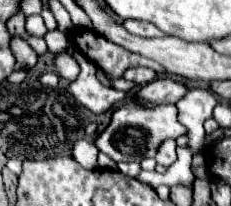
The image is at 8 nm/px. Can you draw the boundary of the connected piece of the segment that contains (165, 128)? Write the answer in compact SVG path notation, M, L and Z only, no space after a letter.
M128 103L114 111L110 125L98 135L96 147L114 161L142 161L144 157L154 157L158 147L166 139L178 139L186 133L186 127L178 121L176 105L158 105L154 109L142 109L138 105Z

